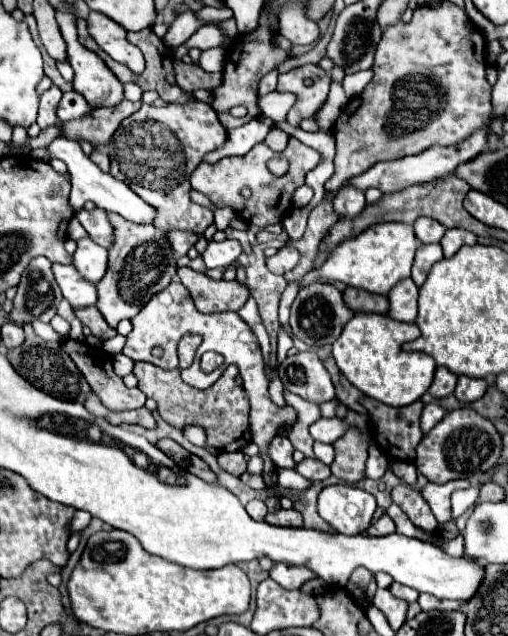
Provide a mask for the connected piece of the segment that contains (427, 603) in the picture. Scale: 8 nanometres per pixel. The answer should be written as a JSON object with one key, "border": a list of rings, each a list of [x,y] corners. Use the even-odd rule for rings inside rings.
{"border":[[[420,594],[418,604],[422,610],[442,610],[442,612],[460,610],[460,606],[462,606],[462,602],[458,602],[458,600],[438,600],[432,594]]]}

